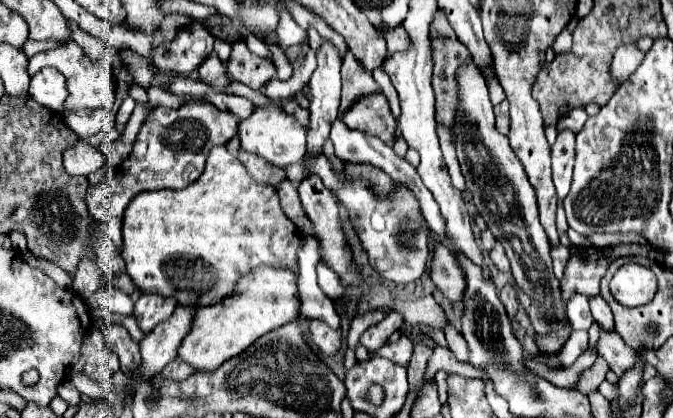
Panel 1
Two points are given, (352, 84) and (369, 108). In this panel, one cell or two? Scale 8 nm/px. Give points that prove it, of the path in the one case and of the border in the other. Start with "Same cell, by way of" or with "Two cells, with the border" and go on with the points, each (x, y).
Two cells, with the border (342, 121), (344, 113), (352, 109), (353, 104), (356, 104), (359, 100), (364, 99), (365, 96), (376, 95), (376, 93), (379, 93), (380, 91)

